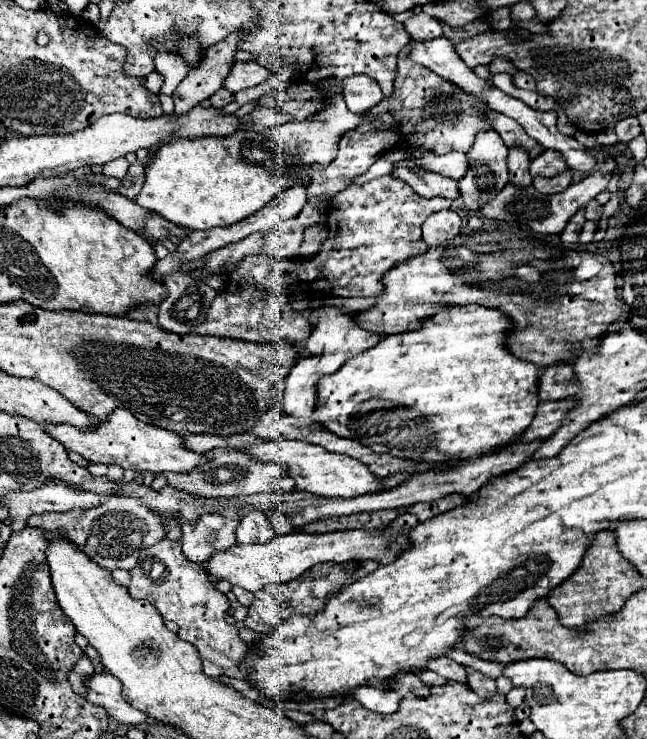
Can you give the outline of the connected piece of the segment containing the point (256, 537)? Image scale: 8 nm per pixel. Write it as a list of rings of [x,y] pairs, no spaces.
[[[254,511],[240,521],[236,535],[238,535],[238,543],[266,543],[276,533],[268,517],[262,511]]]

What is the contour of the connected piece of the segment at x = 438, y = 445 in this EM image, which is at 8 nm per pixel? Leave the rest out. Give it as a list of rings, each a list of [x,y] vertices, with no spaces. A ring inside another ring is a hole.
[[[462,305],[462,307],[446,307],[442,311],[438,311],[436,315],[428,317],[422,321],[422,327],[420,329],[414,329],[414,331],[404,331],[404,333],[396,333],[396,335],[382,335],[380,341],[368,349],[368,351],[362,351],[354,357],[350,357],[336,373],[332,375],[324,375],[320,381],[318,381],[318,419],[322,419],[322,425],[324,429],[336,433],[338,437],[346,437],[346,439],[356,439],[360,441],[362,445],[368,445],[374,453],[390,453],[394,457],[402,457],[402,459],[424,459],[424,461],[464,461],[464,459],[470,459],[472,455],[484,455],[484,453],[490,453],[494,451],[494,447],[504,447],[506,443],[512,443],[518,439],[518,435],[530,425],[530,419],[534,419],[534,411],[536,411],[536,405],[540,403],[538,401],[538,367],[530,361],[522,361],[518,357],[514,357],[508,349],[506,349],[506,343],[504,343],[504,333],[512,327],[510,319],[506,315],[502,315],[500,311],[496,309],[488,309],[488,307],[482,307],[482,305]],[[416,391],[442,391],[442,403],[444,403],[444,409],[446,409],[446,401],[448,401],[448,407],[452,407],[452,425],[448,423],[440,423],[440,425],[434,425],[434,437],[420,437],[420,443],[418,443],[418,437],[416,437],[416,443],[384,443],[386,441],[386,433],[384,433],[384,423],[368,423],[368,415],[374,413],[370,411],[372,403],[382,403],[382,401],[390,401],[394,403],[396,407],[394,409],[408,409],[410,405],[416,405],[416,403],[426,403],[420,393]]]

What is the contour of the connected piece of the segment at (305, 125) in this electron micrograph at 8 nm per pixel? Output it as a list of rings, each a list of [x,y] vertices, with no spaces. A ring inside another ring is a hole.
[[[328,79],[326,83],[320,83],[322,91],[328,97],[328,105],[326,109],[322,109],[318,115],[314,115],[314,119],[306,119],[306,121],[292,121],[292,123],[284,123],[274,127],[268,137],[276,143],[276,147],[288,151],[290,155],[298,157],[304,165],[310,163],[330,163],[330,159],[334,159],[336,155],[336,147],[338,147],[338,139],[346,133],[352,131],[358,123],[360,117],[352,111],[348,111],[344,99],[342,99],[342,89],[340,89],[340,81],[338,79]]]

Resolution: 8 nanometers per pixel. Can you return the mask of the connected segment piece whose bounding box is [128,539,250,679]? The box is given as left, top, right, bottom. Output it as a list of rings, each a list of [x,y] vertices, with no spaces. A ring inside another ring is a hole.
[[[162,539],[162,543],[142,551],[130,575],[130,595],[150,601],[164,619],[178,623],[178,637],[198,649],[206,675],[228,675],[238,679],[250,677],[250,667],[240,665],[242,659],[246,659],[248,645],[238,637],[238,629],[226,621],[226,611],[230,609],[228,597],[214,587],[200,563],[192,563],[182,555],[180,541]]]

